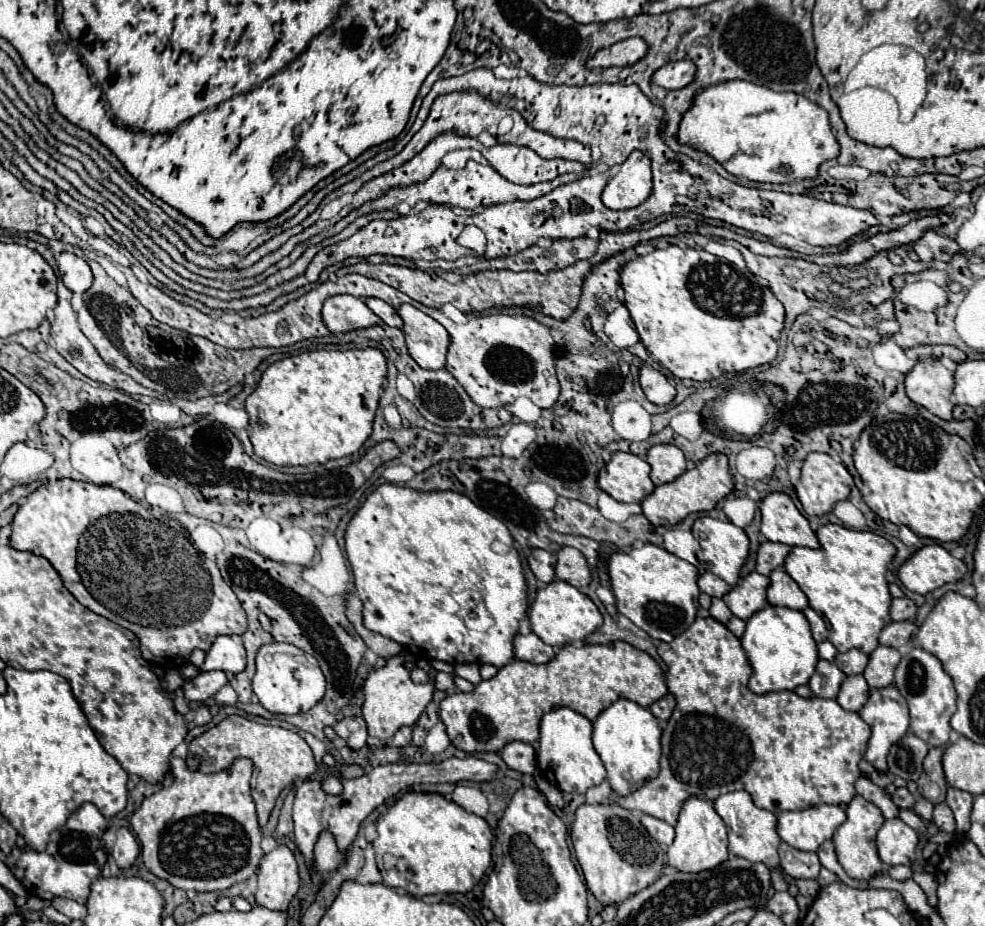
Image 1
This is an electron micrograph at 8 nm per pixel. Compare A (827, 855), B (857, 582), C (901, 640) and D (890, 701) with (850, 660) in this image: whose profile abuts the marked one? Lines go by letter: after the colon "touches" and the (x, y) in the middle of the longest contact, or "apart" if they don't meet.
A: apart
B: touches (853, 647)
C: apart
D: apart

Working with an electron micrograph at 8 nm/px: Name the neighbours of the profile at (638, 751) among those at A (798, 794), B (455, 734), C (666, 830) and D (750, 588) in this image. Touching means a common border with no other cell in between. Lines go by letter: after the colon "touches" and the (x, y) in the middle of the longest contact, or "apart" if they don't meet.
A: touches (650, 779)
B: touches (620, 699)
C: apart
D: apart

